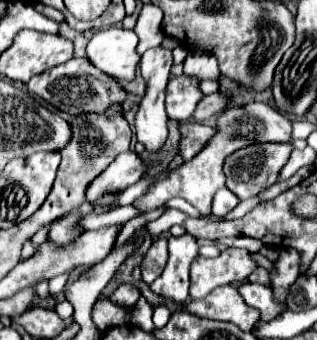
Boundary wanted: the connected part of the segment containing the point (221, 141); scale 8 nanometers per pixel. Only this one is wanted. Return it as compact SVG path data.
M251 102L243 108L229 108L219 118L215 130L217 130L215 140L211 140L211 144L207 144L207 148L203 148L203 152L199 152L199 156L195 156L195 160L187 160L177 170L173 170L167 180L151 186L149 192L135 202L135 206L139 210L147 212L147 210L159 208L167 200L179 196L179 198L185 198L189 204L193 204L201 214L211 214L213 196L219 188L225 186L225 174L223 174L225 158L231 152L235 152L239 148L245 148L247 144L289 142L289 138L291 138L291 120L287 116L283 116L281 112L275 112L273 106L267 106L267 104L261 104L261 102Z

